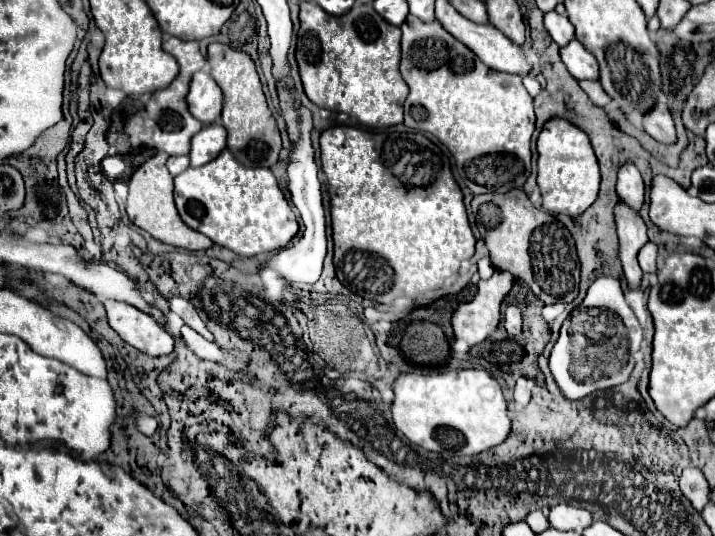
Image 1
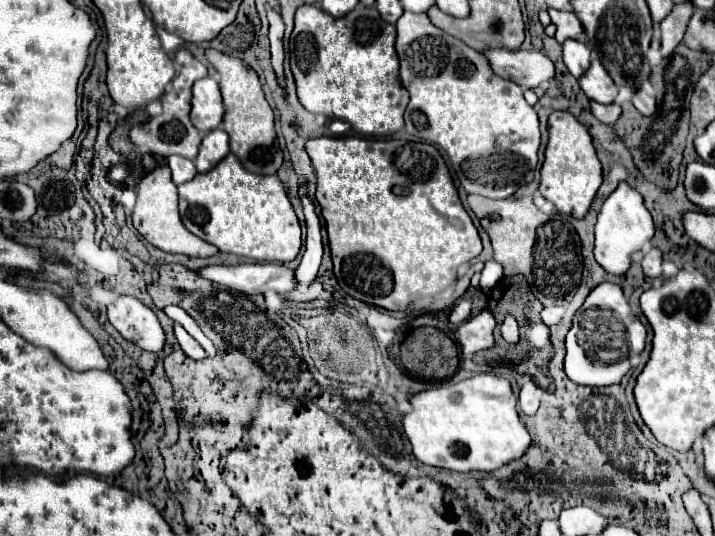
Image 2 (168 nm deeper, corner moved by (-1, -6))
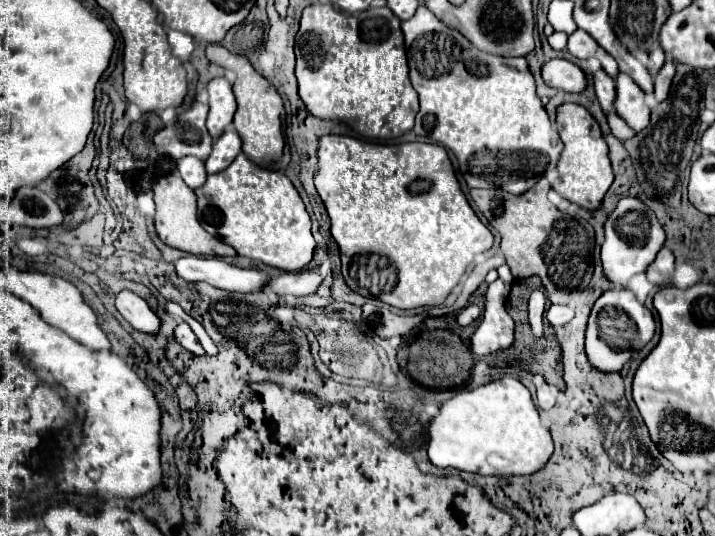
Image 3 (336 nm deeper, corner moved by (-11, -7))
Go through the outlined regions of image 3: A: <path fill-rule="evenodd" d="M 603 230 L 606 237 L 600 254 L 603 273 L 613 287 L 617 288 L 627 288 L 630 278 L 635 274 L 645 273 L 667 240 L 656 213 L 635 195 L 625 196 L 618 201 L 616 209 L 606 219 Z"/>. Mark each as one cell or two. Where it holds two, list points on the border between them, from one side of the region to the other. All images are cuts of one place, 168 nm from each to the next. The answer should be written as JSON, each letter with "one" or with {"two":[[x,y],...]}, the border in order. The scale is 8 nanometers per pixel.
{"A":"one"}

